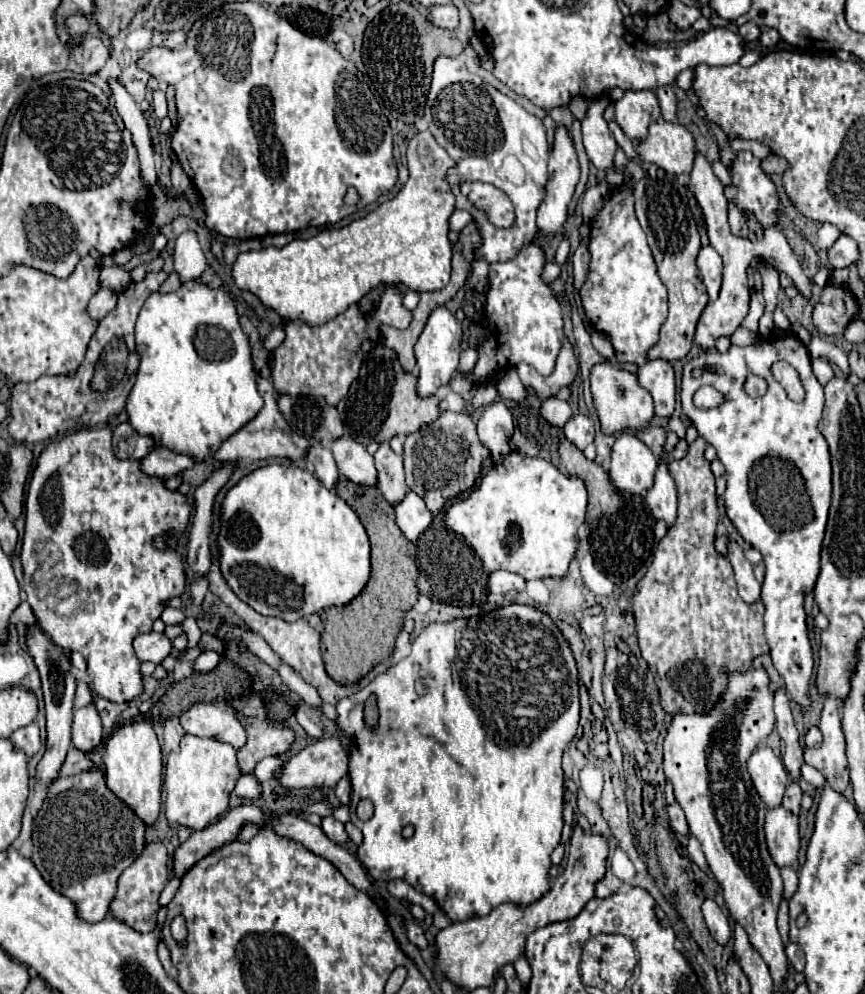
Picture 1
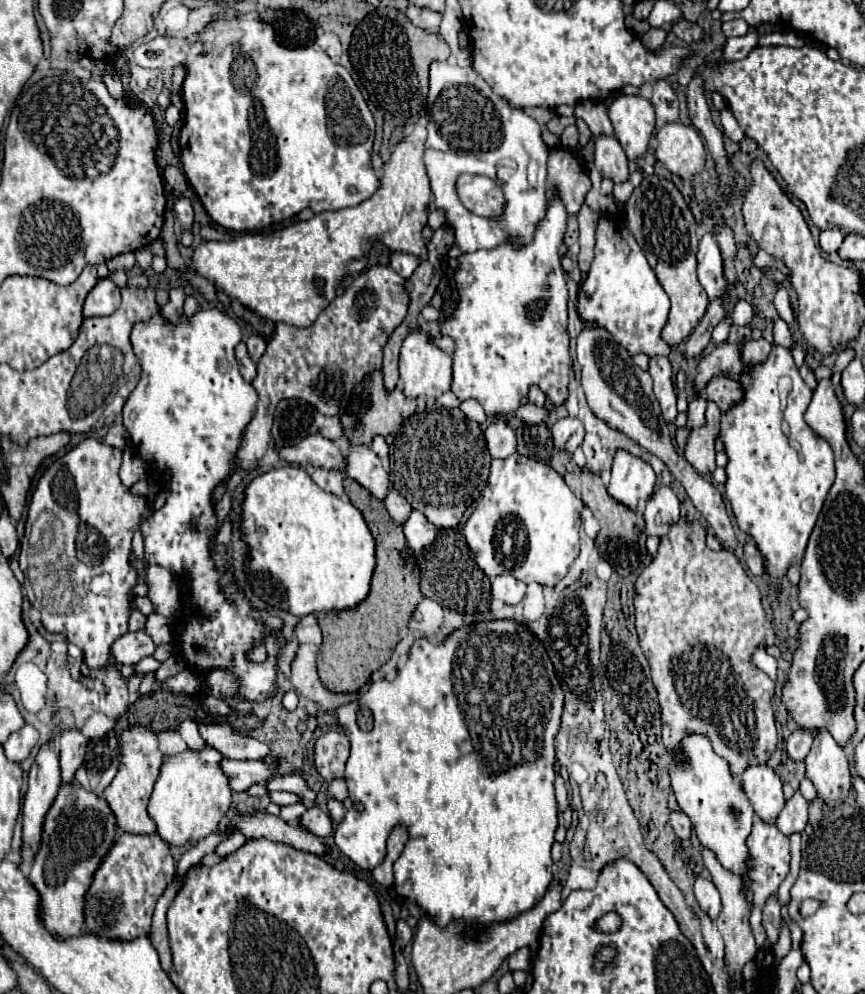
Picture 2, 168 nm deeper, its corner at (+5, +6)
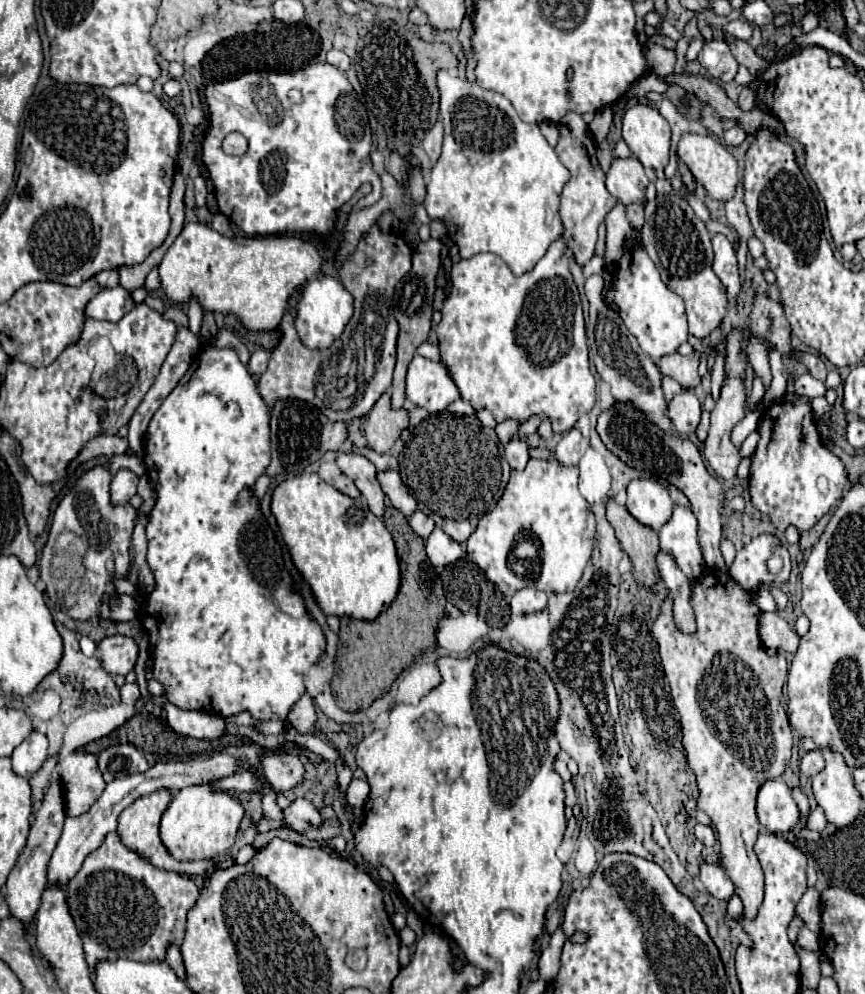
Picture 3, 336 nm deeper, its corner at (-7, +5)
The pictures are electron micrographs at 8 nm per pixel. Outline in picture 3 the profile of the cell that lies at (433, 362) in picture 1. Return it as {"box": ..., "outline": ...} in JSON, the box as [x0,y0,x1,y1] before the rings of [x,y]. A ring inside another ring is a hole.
{"box":[406,355,458,413],"outline":[[[420,355],[412,359],[406,375],[406,399],[412,405],[424,407],[428,413],[440,413],[458,397],[458,387],[440,361],[434,363]]]}

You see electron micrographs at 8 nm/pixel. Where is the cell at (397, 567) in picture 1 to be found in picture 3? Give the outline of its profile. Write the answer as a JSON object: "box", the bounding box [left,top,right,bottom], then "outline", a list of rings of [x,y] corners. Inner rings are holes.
{"box":[332,507,446,713],"outline":[[[388,507],[384,523],[390,529],[398,549],[402,585],[396,601],[372,623],[350,617],[344,617],[340,623],[340,647],[334,663],[336,671],[332,679],[332,695],[338,707],[350,713],[370,707],[378,697],[390,691],[398,675],[414,663],[414,657],[422,655],[430,647],[436,647],[438,623],[446,617],[442,581],[426,557],[424,539],[412,531],[408,519],[394,507]]]}

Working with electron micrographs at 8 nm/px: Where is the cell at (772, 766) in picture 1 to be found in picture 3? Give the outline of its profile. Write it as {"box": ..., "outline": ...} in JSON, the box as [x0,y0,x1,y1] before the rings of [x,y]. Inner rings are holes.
{"box":[756,779,800,835],"outline":[[[772,779],[762,785],[758,793],[756,811],[758,811],[758,821],[770,833],[778,835],[792,831],[800,821],[798,807],[790,795],[790,787],[780,779]]]}

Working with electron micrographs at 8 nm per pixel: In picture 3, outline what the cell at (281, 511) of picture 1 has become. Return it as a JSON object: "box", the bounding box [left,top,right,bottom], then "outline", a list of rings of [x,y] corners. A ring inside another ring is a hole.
{"box":[272,473,400,621],"outline":[[[308,473],[308,475],[300,475],[300,477],[292,477],[292,479],[286,479],[282,485],[278,485],[272,493],[272,513],[280,525],[280,531],[284,535],[284,541],[286,545],[290,547],[290,553],[292,553],[292,559],[294,559],[294,565],[300,569],[300,573],[304,575],[304,579],[310,583],[312,591],[314,591],[314,597],[320,605],[320,609],[326,613],[326,615],[338,615],[338,617],[354,617],[354,619],[362,619],[362,621],[374,621],[384,609],[390,607],[390,603],[396,599],[398,595],[398,589],[400,589],[400,567],[398,567],[398,557],[396,557],[396,547],[394,547],[394,539],[390,535],[390,531],[386,529],[384,521],[378,519],[370,509],[368,509],[368,503],[364,497],[358,497],[358,499],[352,499],[344,493],[340,493],[338,489],[334,489],[332,485],[324,483],[316,473]]]}

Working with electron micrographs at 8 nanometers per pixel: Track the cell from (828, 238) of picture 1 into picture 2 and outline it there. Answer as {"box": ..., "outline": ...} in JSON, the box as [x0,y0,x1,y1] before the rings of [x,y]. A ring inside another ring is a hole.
{"box":[820,228,844,254],"outline":[[[832,228],[832,230],[822,230],[820,232],[820,246],[824,252],[832,254],[838,250],[838,246],[842,244],[844,240],[844,234],[838,230],[838,228]]]}

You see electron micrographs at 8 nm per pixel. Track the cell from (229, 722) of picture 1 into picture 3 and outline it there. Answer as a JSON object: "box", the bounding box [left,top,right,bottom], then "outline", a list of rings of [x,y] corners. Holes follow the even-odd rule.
{"box":[260,753,306,791],"outline":[[[274,753],[274,755],[262,755],[260,763],[264,767],[264,773],[272,787],[276,791],[290,791],[298,783],[302,783],[302,777],[306,773],[304,763],[290,753]]]}

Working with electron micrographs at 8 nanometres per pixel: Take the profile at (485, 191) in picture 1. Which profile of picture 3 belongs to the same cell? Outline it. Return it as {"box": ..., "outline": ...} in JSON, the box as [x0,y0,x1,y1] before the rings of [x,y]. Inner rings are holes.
{"box":[436,237,594,433],"outline":[[[560,237],[558,241],[554,241],[550,245],[550,249],[536,263],[536,267],[532,271],[524,273],[522,277],[514,277],[510,273],[510,269],[506,269],[506,263],[500,257],[494,257],[492,253],[480,253],[480,255],[474,255],[470,259],[462,259],[456,265],[452,265],[452,273],[450,273],[452,291],[450,291],[448,299],[444,301],[442,321],[436,327],[436,335],[438,335],[438,343],[440,343],[440,361],[446,365],[446,371],[452,377],[452,381],[456,383],[456,387],[460,391],[460,397],[464,401],[468,401],[476,411],[488,409],[498,423],[508,421],[508,419],[524,423],[532,415],[538,415],[540,419],[544,419],[544,417],[550,419],[554,433],[564,433],[564,431],[568,431],[568,429],[572,429],[576,425],[576,421],[578,421],[578,417],[582,413],[590,413],[590,409],[594,407],[594,375],[592,375],[590,363],[588,363],[588,345],[586,345],[582,303],[580,303],[580,295],[578,295],[576,283],[574,283],[574,279],[570,275],[570,269],[568,269],[568,259],[564,257],[564,247],[566,247],[566,241],[564,241],[564,237]],[[526,297],[528,297],[528,323],[520,323],[518,317],[524,313]]]}

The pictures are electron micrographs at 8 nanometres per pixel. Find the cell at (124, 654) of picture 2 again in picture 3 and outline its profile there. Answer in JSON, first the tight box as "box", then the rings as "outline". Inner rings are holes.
{"box":[98,635,138,675],"outline":[[[122,635],[106,637],[98,643],[98,649],[102,653],[102,667],[110,675],[126,675],[134,669],[138,657],[138,645],[134,639]]]}

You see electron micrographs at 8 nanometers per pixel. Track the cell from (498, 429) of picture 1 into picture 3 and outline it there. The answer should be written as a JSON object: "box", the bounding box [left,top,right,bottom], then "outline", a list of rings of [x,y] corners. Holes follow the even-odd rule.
{"box":[504,437,528,471],"outline":[[[514,437],[510,439],[510,443],[504,447],[504,457],[506,461],[510,463],[512,469],[516,471],[522,471],[528,463],[528,447],[526,447],[526,441],[520,439],[520,437]]]}

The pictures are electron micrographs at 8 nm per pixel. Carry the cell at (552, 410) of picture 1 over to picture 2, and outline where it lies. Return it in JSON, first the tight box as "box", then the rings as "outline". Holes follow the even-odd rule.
{"box":[518,404,550,424],"outline":[[[524,404],[518,408],[518,418],[528,422],[528,424],[542,424],[548,416],[550,416],[550,408],[548,406],[538,406],[538,404]]]}

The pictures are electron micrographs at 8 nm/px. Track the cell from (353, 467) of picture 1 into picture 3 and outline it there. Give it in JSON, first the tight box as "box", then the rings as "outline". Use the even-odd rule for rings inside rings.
{"box":[378,471,418,517],"outline":[[[386,471],[386,473],[378,473],[378,481],[386,493],[386,497],[390,499],[390,503],[402,511],[406,517],[414,515],[414,511],[418,509],[416,499],[410,495],[408,487],[402,483],[398,471]]]}

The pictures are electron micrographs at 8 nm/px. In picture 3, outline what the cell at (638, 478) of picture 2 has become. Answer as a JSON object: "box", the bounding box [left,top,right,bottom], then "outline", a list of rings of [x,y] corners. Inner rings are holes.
{"box":[628,479,674,531],"outline":[[[636,479],[628,485],[628,511],[642,525],[660,531],[672,517],[674,503],[664,485],[654,479]]]}

